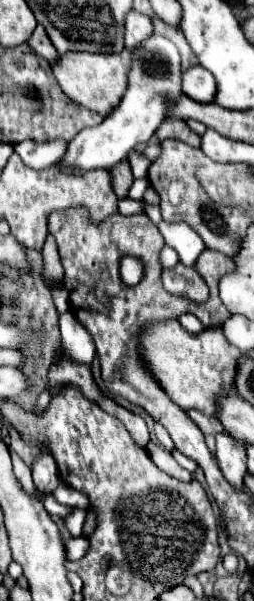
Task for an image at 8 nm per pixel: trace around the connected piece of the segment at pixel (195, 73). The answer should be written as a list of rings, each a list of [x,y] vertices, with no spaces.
[[[201,65],[187,69],[183,73],[183,93],[197,103],[213,103],[217,93],[213,75]]]

